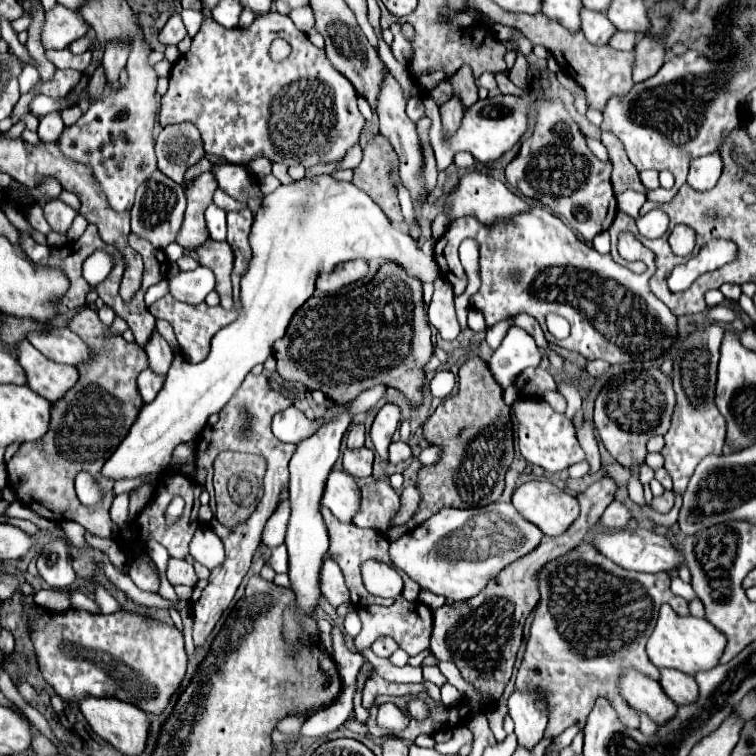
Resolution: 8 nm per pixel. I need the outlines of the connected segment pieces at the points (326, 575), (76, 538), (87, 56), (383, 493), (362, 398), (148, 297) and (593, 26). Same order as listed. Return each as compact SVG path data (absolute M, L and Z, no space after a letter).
M325 559L321 567L321 593L329 599L333 607L339 607L343 603L349 603L349 591L345 587L341 569L333 559Z
M63 523L61 527L63 527L63 531L65 531L67 541L69 541L73 547L79 547L79 549L87 547L87 543L85 543L85 539L83 539L85 529L83 529L81 525L77 525L77 523Z
M61 49L61 51L45 51L45 55L49 61L53 61L53 65L57 69L85 71L87 65L91 63L91 51L85 51L81 55L73 55L69 49Z
M375 479L361 487L361 511L357 513L357 527L371 527L385 533L399 511L399 493L385 479Z
M377 385L377 387L369 389L369 391L359 393L359 395L349 403L351 413L357 415L357 413L365 413L365 411L369 411L369 409L383 397L383 393L385 393L385 385Z
M165 281L149 287L149 291L145 293L145 305L151 307L159 297L163 297L163 295L167 295L167 293L169 293L169 291L167 291L167 283L165 283Z
M589 9L581 11L581 21L583 21L583 33L589 43L593 45L609 45L609 39L615 35L615 25L607 19L605 13L595 13Z

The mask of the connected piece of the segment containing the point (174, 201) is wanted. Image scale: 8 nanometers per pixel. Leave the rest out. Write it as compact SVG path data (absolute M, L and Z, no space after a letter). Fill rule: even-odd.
M155 171L145 183L139 185L135 205L131 209L131 231L151 241L153 247L165 249L175 241L175 235L183 223L185 213L185 189L179 183L173 183L161 171Z

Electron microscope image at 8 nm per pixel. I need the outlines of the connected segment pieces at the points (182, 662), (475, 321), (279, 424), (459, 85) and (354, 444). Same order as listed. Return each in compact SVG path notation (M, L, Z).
M35 605L27 607L27 617L33 619L33 645L37 653L37 663L47 683L61 699L79 703L85 697L115 697L151 715L161 715L167 709L187 669L183 635L173 625L127 611L117 611L111 615L93 615L87 611L69 609L65 613L43 611L41 615L35 615L37 609L39 607Z
M477 309L469 311L469 327L473 331L485 331L487 329L487 323L485 323L485 317L481 311L477 311Z
M289 407L273 417L273 435L283 443L299 443L323 425L323 417L307 419L297 407Z
M461 67L451 79L449 79L451 87L453 87L453 95L459 97L459 101L465 105L465 107L471 107L473 103L477 103L477 85L475 85L475 79L471 75L471 69L469 67Z
M355 423L355 425L351 425L349 435L347 435L347 447L349 449L359 449L363 445L365 445L365 425Z

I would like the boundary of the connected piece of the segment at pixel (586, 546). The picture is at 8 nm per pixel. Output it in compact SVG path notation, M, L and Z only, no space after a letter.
M581 543L577 549L569 551L565 559L557 559L541 571L539 575L541 599L535 609L531 637L527 641L527 651L517 673L515 689L535 691L541 697L541 701L547 705L549 709L547 737L561 735L569 725L577 721L585 725L585 719L599 695L607 695L607 699L613 703L615 711L619 713L619 719L627 727L633 729L639 727L639 713L633 707L629 707L629 703L621 697L617 681L625 669L635 669L659 681L659 669L649 661L645 653L645 643L657 623L659 607L663 603L669 603L677 615L689 615L687 601L683 597L673 595L669 583L671 579L667 573L651 575L651 573L621 569L611 559L605 559L605 555L601 555L591 543Z

